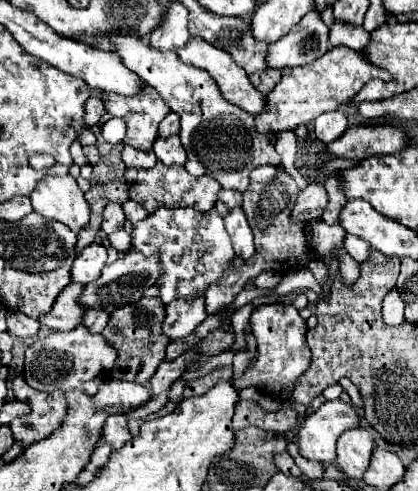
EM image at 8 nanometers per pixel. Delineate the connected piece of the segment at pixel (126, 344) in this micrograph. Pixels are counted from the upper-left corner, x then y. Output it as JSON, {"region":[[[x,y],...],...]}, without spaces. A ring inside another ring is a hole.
{"region":[[[143,296],[135,304],[125,304],[111,314],[107,328],[103,330],[103,336],[111,346],[115,346],[119,354],[111,370],[113,378],[131,380],[139,384],[147,384],[151,380],[157,366],[165,358],[165,348],[169,344],[169,338],[165,338],[163,332],[163,318],[165,318],[165,306],[161,306],[157,298],[147,298],[147,296]]]}

